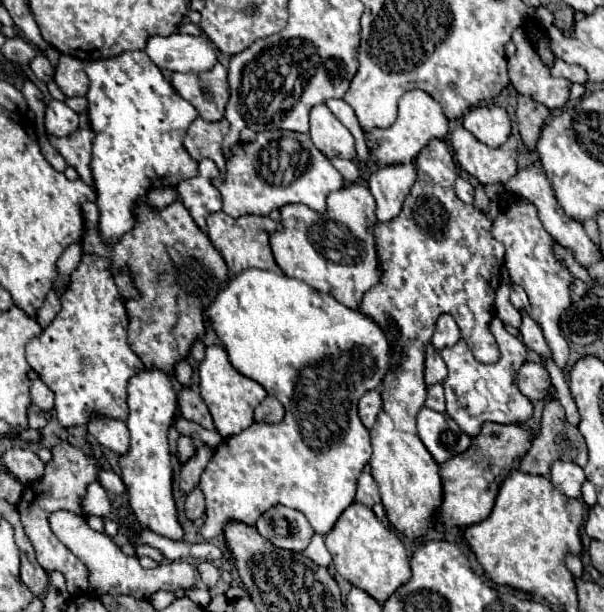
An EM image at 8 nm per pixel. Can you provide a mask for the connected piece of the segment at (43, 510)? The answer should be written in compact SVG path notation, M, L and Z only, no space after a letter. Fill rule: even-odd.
M59 442L53 448L53 460L45 466L43 476L39 480L27 484L27 488L23 490L23 496L17 504L25 534L37 552L37 562L43 566L45 572L61 572L67 580L69 594L85 594L87 592L89 572L85 570L85 564L77 556L73 556L73 552L65 544L61 544L55 538L55 534L49 528L47 516L55 510L69 510L77 516L85 516L81 502L87 494L87 486L99 478L99 472L101 472L101 464L97 458L83 454L79 448L73 448L69 442Z

